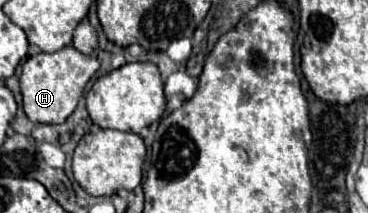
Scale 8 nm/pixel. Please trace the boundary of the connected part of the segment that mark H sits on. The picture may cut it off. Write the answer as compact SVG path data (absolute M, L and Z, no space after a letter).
M72 45L56 51L56 53L36 53L30 55L22 63L20 75L20 91L24 97L24 111L30 121L34 123L62 123L66 121L76 105L78 99L84 95L86 83L98 71L100 63L96 57L78 53Z

